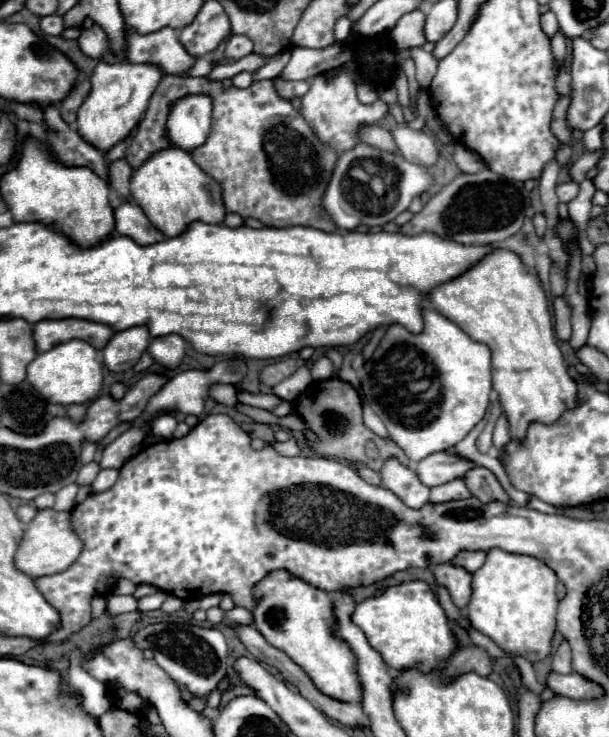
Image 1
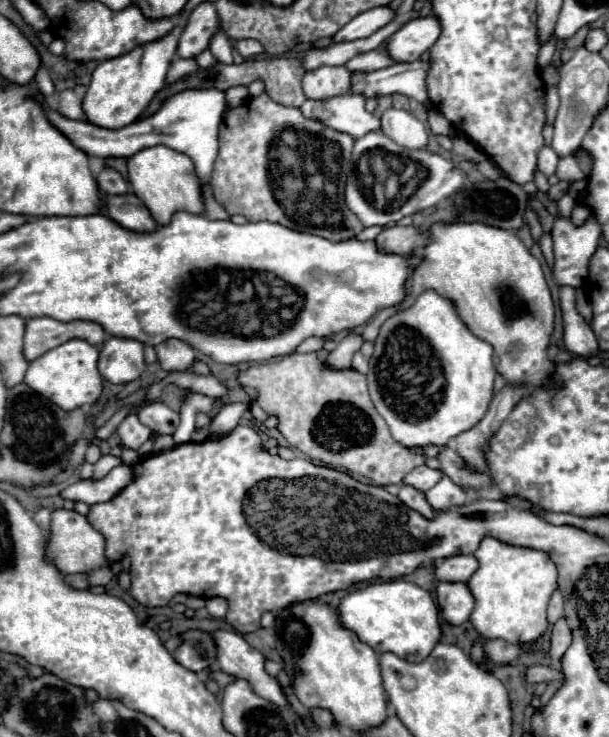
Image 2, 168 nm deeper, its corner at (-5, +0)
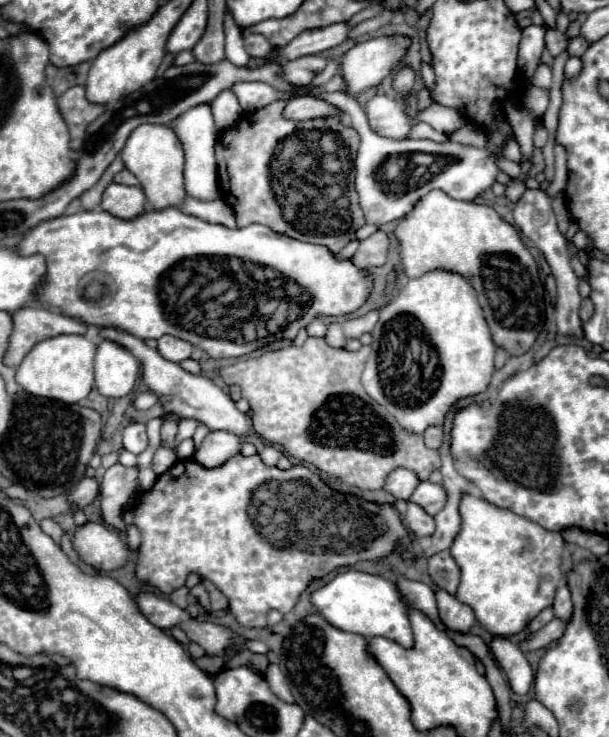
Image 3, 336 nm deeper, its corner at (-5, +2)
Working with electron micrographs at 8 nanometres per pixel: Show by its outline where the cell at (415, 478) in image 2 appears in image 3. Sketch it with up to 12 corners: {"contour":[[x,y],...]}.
{"contour":[[393,471],[385,491],[395,499],[409,499],[417,483],[415,471]]}

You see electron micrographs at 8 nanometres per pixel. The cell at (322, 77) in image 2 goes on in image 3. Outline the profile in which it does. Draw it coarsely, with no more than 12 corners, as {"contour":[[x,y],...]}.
{"contour":[[305,55],[283,65],[281,75],[293,85],[309,85],[327,59]]}

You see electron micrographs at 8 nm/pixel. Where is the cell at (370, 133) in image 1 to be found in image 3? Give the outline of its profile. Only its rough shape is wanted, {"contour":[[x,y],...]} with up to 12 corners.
{"contour":[[319,97],[289,99],[287,119],[339,117],[341,111]]}

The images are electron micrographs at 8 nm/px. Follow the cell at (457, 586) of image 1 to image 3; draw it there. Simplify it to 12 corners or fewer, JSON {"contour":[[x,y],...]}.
{"contour":[[449,591],[437,595],[441,621],[467,633],[475,623],[473,609]]}

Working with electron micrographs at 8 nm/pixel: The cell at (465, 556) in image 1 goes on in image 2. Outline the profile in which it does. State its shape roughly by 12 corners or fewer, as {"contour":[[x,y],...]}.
{"contour":[[453,555],[435,567],[437,583],[465,583],[477,571],[473,555]]}

